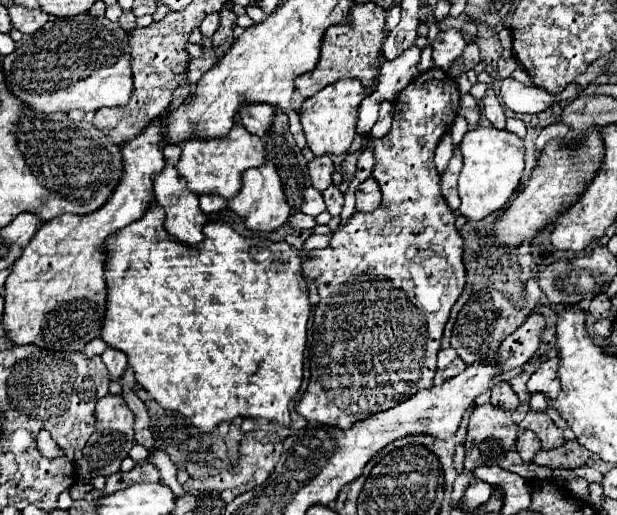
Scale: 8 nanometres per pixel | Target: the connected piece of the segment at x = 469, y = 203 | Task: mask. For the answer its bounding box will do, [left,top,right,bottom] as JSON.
[457,126,525,220]

